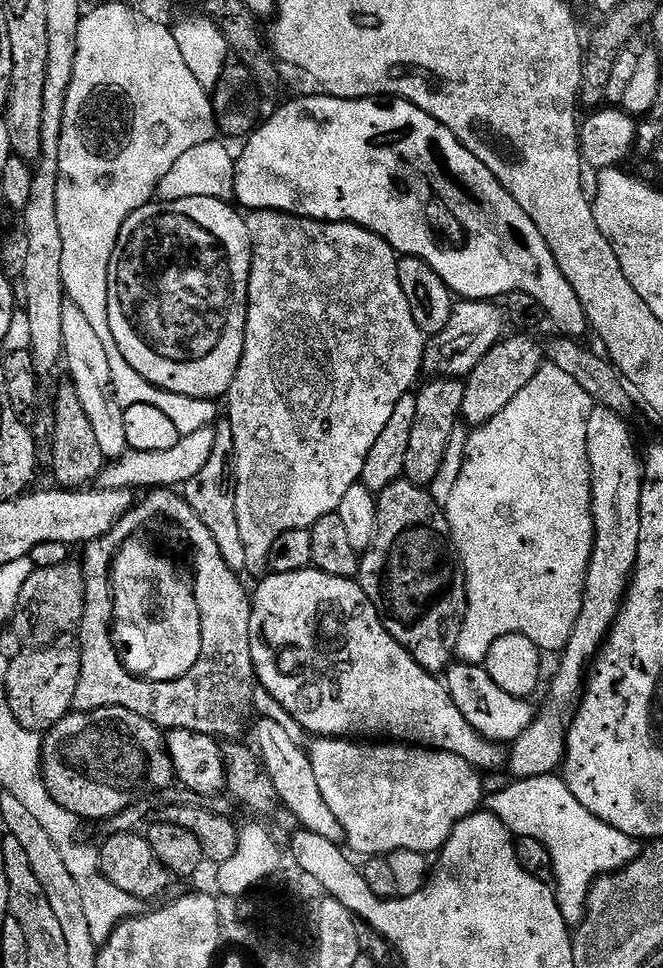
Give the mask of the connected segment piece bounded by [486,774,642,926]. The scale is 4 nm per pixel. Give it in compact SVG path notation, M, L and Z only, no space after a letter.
M559 775L513 779L511 783L487 797L487 811L493 812L513 837L538 838L538 842L550 850L556 901L564 921L575 926L584 918L588 891L593 882L600 876L615 874L634 862L640 853L641 841L594 818L594 814L590 814L590 810L586 810L586 806L582 806L574 794L570 794L566 782Z

